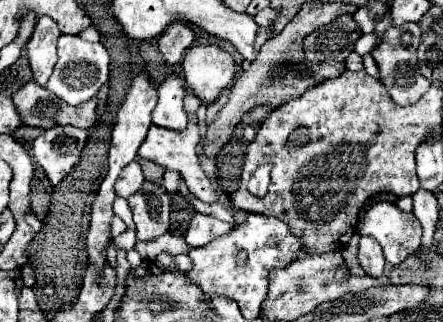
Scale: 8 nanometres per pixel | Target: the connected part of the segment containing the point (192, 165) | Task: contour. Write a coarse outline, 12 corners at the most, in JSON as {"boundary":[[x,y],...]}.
{"boundary":[[196,115],[184,131],[150,125],[138,159],[178,171],[200,201],[216,201],[198,159]]}

